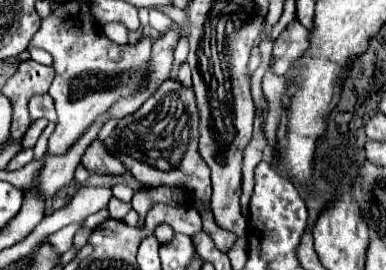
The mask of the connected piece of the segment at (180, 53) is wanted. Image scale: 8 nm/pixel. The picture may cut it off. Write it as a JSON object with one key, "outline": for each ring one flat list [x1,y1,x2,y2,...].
{"outline":[[179,45,177,49,175,49,175,61,173,61,173,69,171,69,171,79,177,79,177,71,179,71,179,67,185,63,185,57,187,57,187,45]]}

